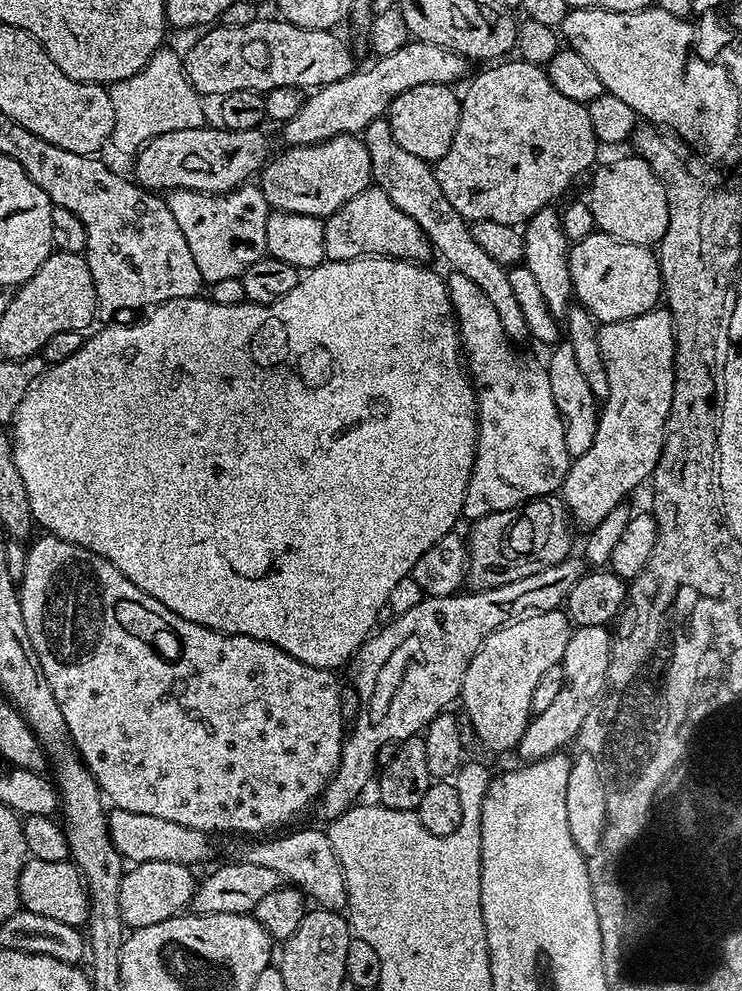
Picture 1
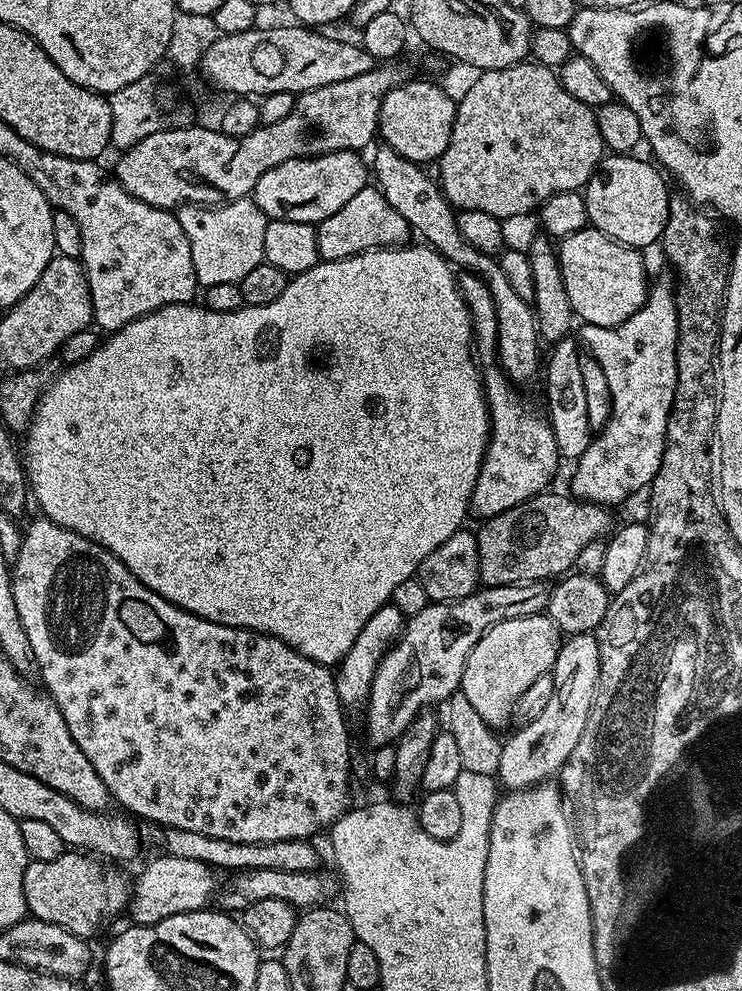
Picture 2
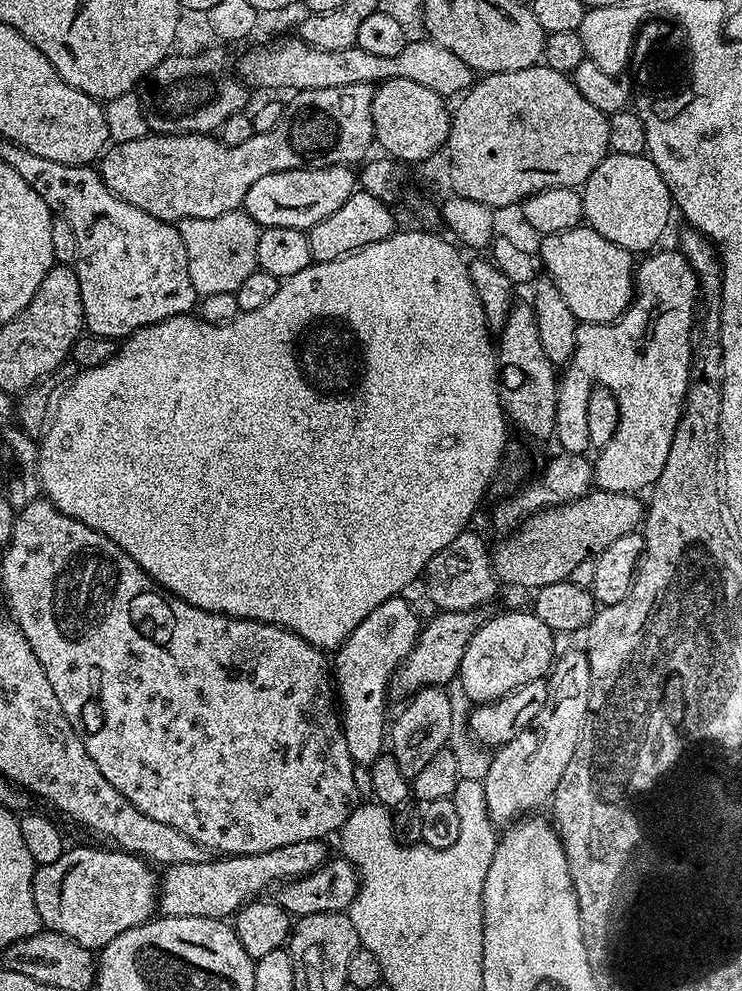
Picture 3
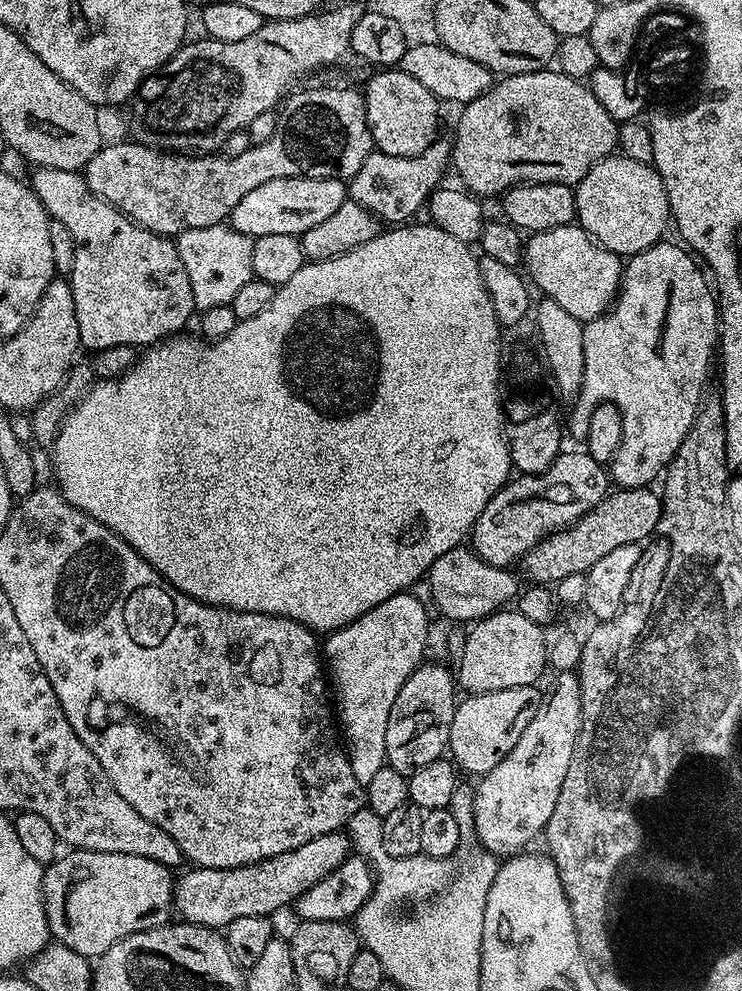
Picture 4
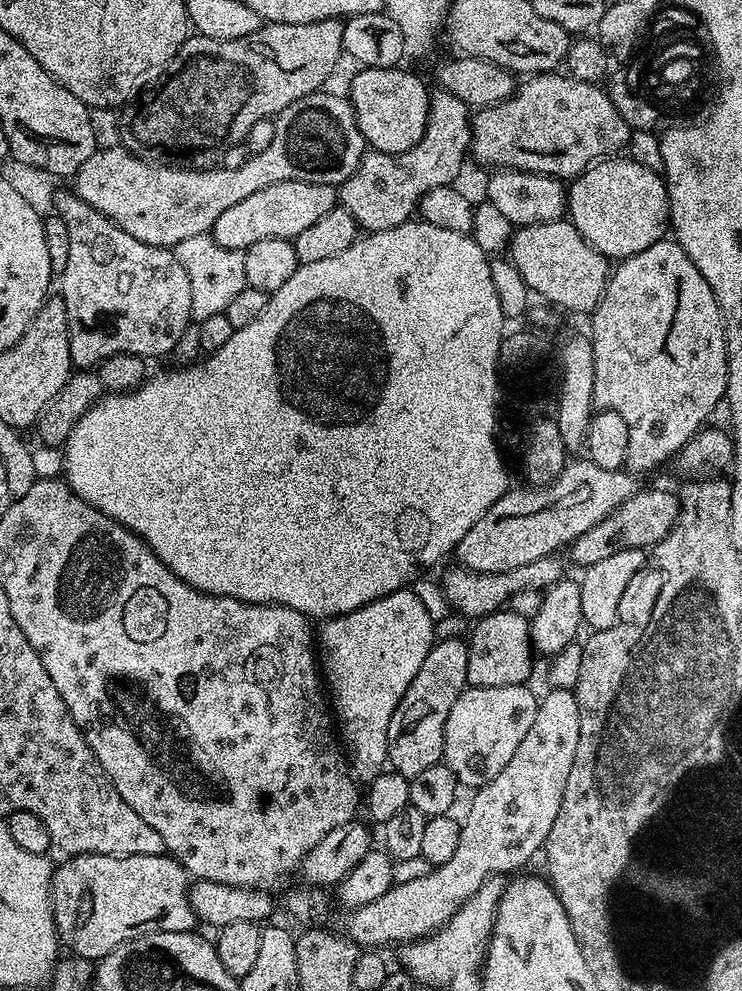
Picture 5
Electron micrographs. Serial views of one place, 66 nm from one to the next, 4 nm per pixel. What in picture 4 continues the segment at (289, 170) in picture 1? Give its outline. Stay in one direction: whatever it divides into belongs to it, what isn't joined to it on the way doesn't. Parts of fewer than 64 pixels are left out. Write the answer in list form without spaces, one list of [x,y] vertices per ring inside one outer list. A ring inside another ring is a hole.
[[[274,178],[274,182],[262,182],[262,186],[250,190],[238,206],[234,206],[230,217],[230,226],[242,234],[258,237],[262,234],[290,234],[300,236],[310,226],[330,218],[338,206],[349,199],[347,183],[338,178]]]

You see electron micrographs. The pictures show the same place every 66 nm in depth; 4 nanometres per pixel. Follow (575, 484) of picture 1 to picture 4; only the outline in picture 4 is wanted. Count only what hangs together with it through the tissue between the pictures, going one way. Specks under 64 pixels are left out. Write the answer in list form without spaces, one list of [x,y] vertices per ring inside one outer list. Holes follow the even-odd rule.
[[[661,242],[659,244],[655,244],[654,246],[650,246],[646,250],[642,250],[638,253],[637,256],[627,257],[626,263],[624,264],[624,274],[620,277],[620,291],[616,293],[616,299],[611,308],[608,309],[607,312],[602,313],[597,320],[589,320],[584,324],[584,333],[582,334],[582,354],[586,354],[586,368],[585,368],[585,377],[586,382],[590,386],[590,390],[592,394],[599,396],[602,400],[607,400],[607,403],[616,404],[618,406],[618,410],[622,414],[622,442],[618,446],[618,450],[614,454],[614,458],[612,459],[610,465],[610,476],[613,481],[617,480],[617,485],[620,488],[647,488],[653,482],[652,479],[659,477],[661,473],[665,471],[668,467],[668,463],[672,461],[674,458],[674,454],[678,450],[678,446],[682,446],[682,442],[686,438],[686,434],[690,430],[690,426],[694,422],[694,418],[698,414],[698,410],[700,409],[700,405],[702,401],[705,399],[706,393],[704,393],[704,383],[708,380],[708,375],[712,372],[712,356],[714,360],[714,349],[718,344],[718,300],[714,295],[713,285],[710,283],[709,277],[706,275],[705,269],[701,267],[698,263],[697,257],[693,255],[691,251],[687,247],[681,246],[679,243],[676,244],[668,244],[669,242]]]

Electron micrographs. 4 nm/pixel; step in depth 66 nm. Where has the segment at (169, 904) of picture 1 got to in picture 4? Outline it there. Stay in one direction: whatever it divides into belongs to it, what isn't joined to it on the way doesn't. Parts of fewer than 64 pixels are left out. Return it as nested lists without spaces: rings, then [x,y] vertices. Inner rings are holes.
[[[341,830],[309,836],[302,846],[257,864],[243,864],[240,868],[189,867],[189,872],[181,871],[174,880],[172,903],[175,915],[181,921],[217,930],[227,929],[234,918],[271,917],[272,912],[287,904],[289,907],[310,890],[310,886],[322,882],[326,874],[334,874],[352,851],[347,831]]]

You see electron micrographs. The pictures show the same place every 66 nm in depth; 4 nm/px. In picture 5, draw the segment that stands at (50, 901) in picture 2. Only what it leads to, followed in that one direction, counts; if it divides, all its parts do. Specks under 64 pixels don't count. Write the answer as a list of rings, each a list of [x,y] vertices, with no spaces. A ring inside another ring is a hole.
[[[138,854],[137,856],[70,856],[63,861],[65,864],[57,863],[52,873],[52,886],[50,889],[50,899],[52,902],[52,917],[56,923],[56,934],[60,938],[61,945],[71,955],[81,956],[93,962],[104,959],[106,954],[110,954],[118,946],[130,942],[139,936],[145,936],[151,932],[190,932],[197,927],[198,921],[192,904],[188,901],[188,889],[190,887],[190,877],[184,871],[184,867],[170,855],[151,856],[150,854]]]

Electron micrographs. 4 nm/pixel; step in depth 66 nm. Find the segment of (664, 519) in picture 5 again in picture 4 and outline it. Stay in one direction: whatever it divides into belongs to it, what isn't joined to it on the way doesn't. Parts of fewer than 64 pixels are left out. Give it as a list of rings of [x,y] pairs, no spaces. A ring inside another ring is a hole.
[[[620,488],[609,491],[608,497],[594,510],[575,520],[570,527],[560,532],[551,532],[542,542],[538,542],[522,561],[523,575],[529,576],[536,586],[554,586],[570,574],[586,574],[605,554],[610,554],[618,546],[640,544],[653,535],[660,521],[662,500],[647,488]]]

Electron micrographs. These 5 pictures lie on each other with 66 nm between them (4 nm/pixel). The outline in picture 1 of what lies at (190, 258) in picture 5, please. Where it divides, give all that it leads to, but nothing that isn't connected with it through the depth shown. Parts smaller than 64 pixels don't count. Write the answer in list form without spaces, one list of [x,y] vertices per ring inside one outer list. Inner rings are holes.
[[[249,182],[235,188],[233,192],[195,192],[178,188],[167,193],[166,199],[170,206],[170,214],[178,221],[182,234],[186,234],[186,246],[190,246],[190,254],[194,254],[194,262],[198,266],[198,274],[205,285],[222,282],[222,278],[241,277],[254,262],[266,255],[266,222],[270,209],[264,191],[255,183]]]

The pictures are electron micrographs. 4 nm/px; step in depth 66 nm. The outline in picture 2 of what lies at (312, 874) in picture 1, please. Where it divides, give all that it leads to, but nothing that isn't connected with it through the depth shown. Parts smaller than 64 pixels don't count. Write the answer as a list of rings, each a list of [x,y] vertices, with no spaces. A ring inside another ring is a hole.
[[[164,828],[163,851],[178,858],[194,858],[198,862],[213,869],[232,868],[231,870],[247,870],[250,868],[269,868],[270,870],[286,870],[287,872],[317,871],[320,856],[316,848],[308,840],[279,840],[265,844],[231,844],[222,838],[210,838],[206,834],[198,834],[194,830],[181,828]]]

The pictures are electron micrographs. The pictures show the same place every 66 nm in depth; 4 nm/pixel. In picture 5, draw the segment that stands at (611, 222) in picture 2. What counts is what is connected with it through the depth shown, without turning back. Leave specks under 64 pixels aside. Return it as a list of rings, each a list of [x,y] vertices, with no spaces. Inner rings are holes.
[[[605,158],[581,172],[567,185],[567,219],[601,252],[619,262],[665,239],[670,228],[668,186],[661,173],[630,158]]]

